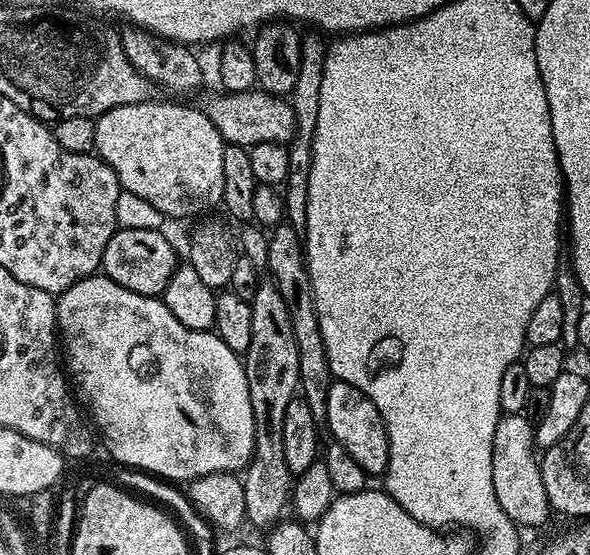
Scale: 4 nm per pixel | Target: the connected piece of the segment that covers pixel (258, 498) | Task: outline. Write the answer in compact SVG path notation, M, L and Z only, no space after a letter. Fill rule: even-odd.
M261 281L252 303L252 338L250 348L242 355L246 372L246 388L250 388L250 408L254 411L254 452L242 471L246 496L247 525L257 526L261 532L281 521L280 514L290 506L294 475L286 464L286 452L282 452L282 424L286 420L286 408L297 397L300 385L298 372L298 340L294 340L294 324L290 324L290 308L282 300L275 282Z

